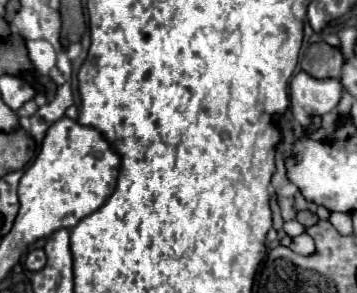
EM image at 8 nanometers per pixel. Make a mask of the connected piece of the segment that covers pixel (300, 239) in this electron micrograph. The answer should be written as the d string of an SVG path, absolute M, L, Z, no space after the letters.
M309 234L295 236L289 248L291 248L293 252L297 252L297 254L311 254L311 252L315 252L315 244L313 244L313 240L311 240Z

